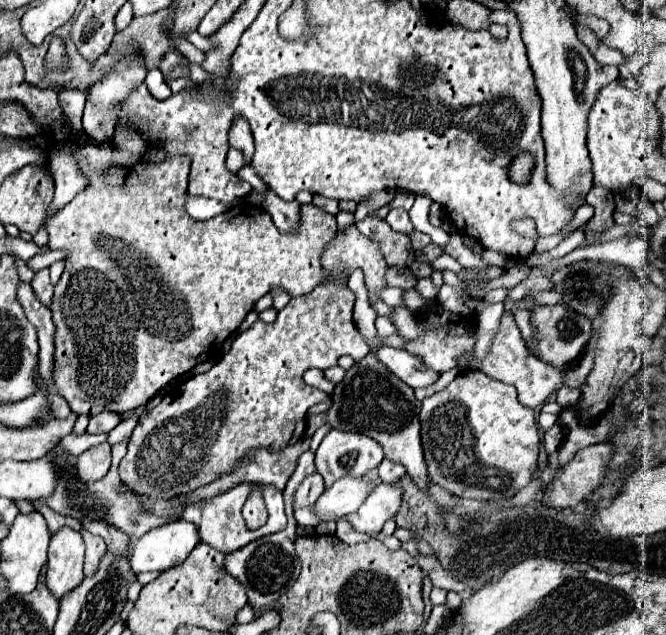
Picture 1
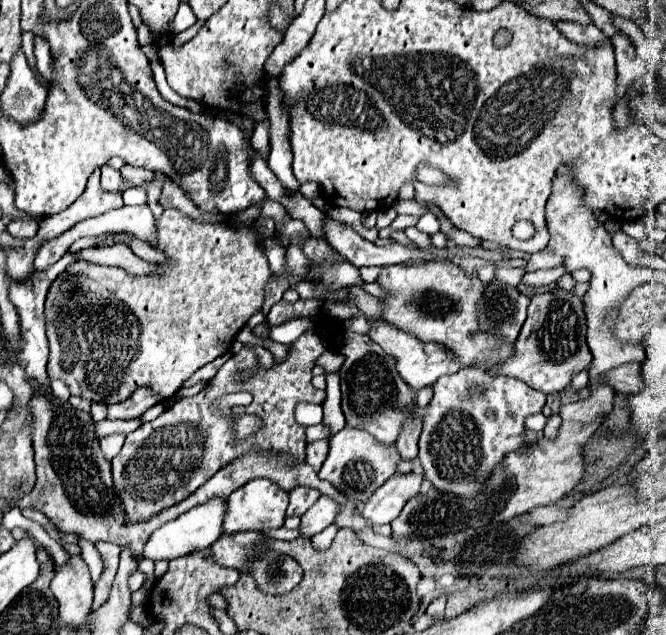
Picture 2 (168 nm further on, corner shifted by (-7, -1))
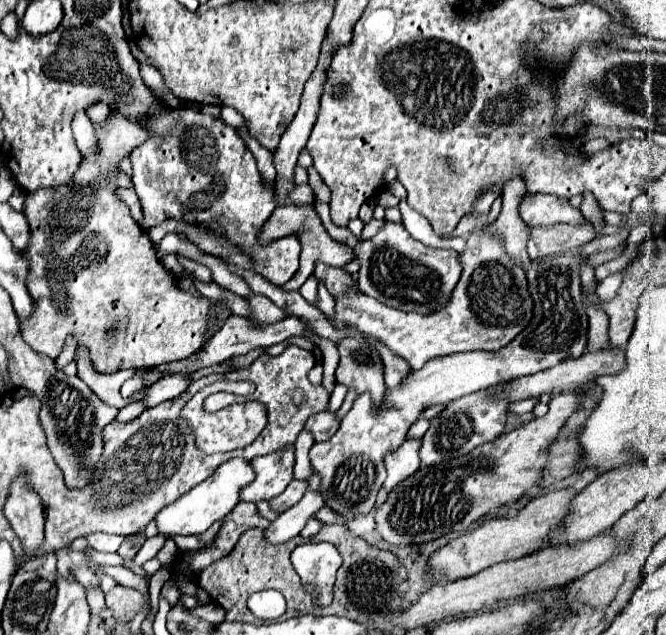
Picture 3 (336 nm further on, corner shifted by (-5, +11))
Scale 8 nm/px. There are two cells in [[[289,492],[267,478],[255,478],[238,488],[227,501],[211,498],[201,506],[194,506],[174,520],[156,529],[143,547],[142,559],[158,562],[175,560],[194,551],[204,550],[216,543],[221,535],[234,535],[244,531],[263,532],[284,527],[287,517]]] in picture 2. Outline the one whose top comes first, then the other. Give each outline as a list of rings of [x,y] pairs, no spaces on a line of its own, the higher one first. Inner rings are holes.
[[[255,478],[238,488],[226,501],[226,513],[223,516],[222,535],[234,535],[244,531],[263,532],[284,527],[287,517],[289,492],[267,478]]]
[[[211,498],[201,506],[194,506],[174,520],[166,522],[156,529],[143,547],[142,559],[158,562],[159,560],[175,560],[194,551],[204,550],[216,543],[222,535],[223,516],[226,513],[226,501]]]

